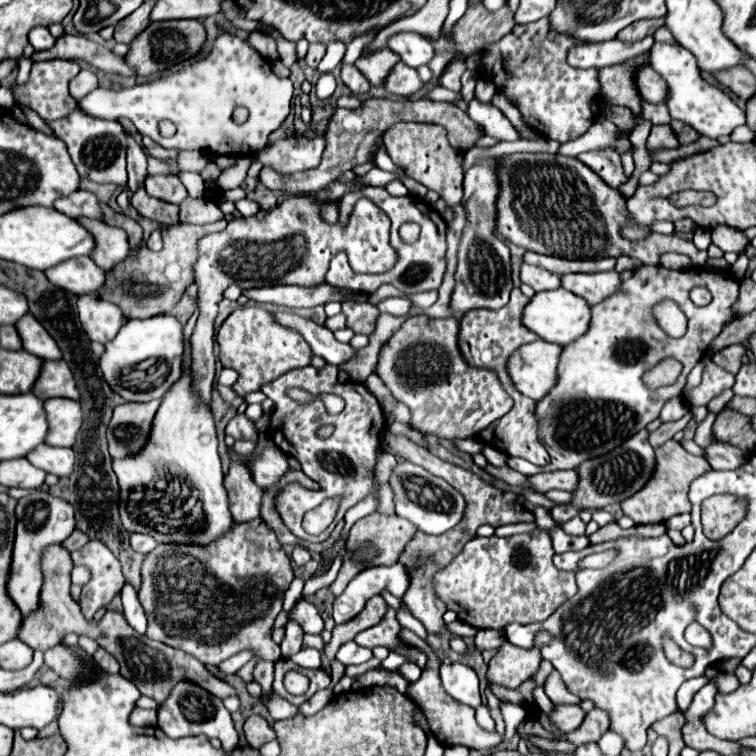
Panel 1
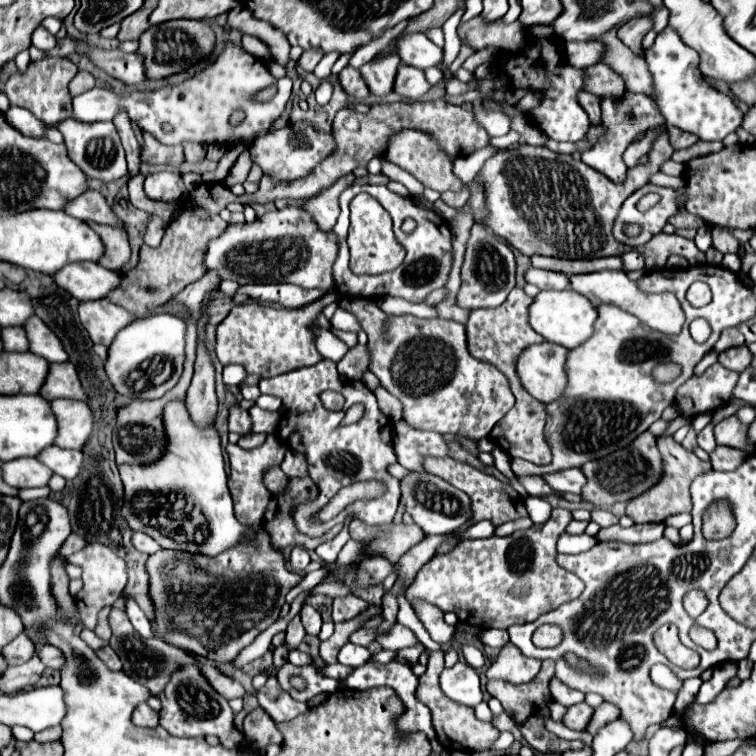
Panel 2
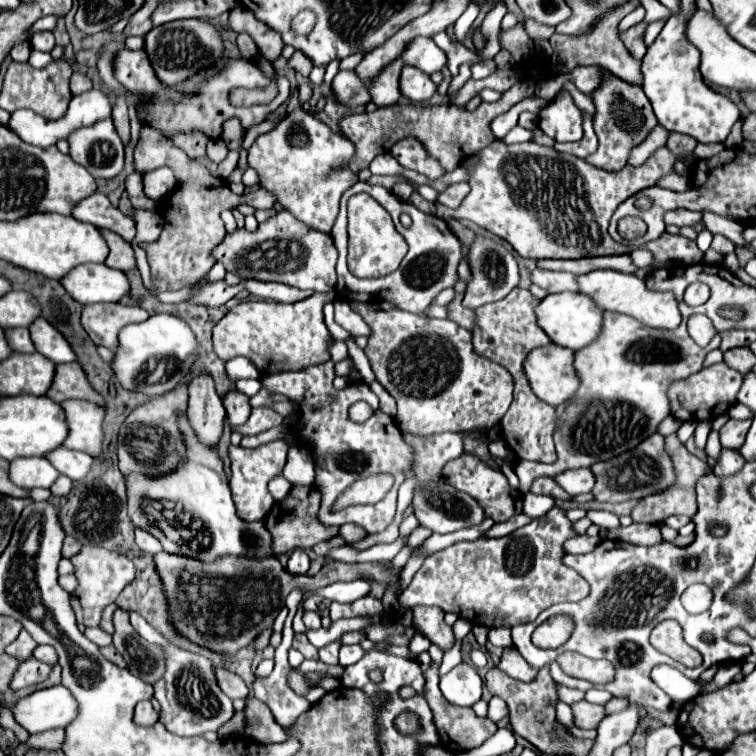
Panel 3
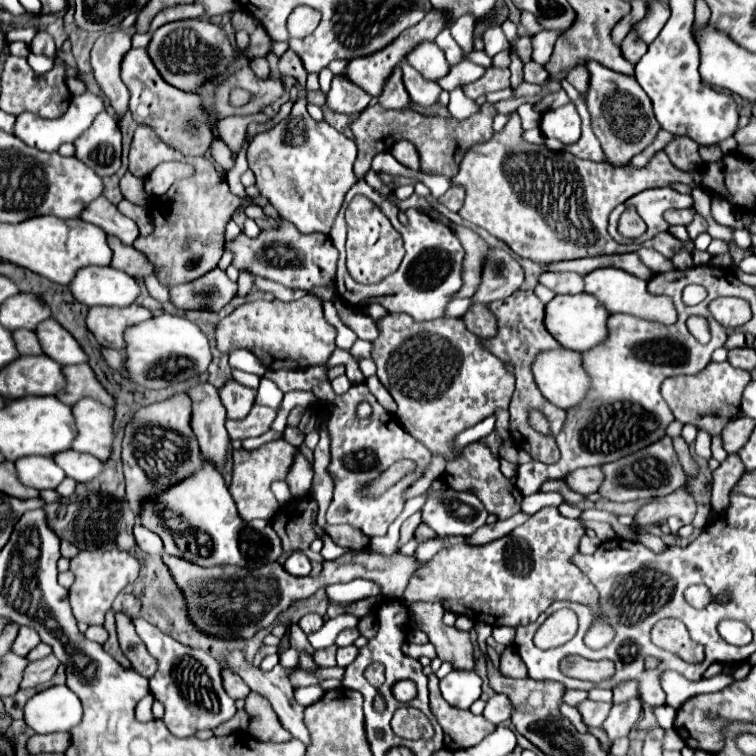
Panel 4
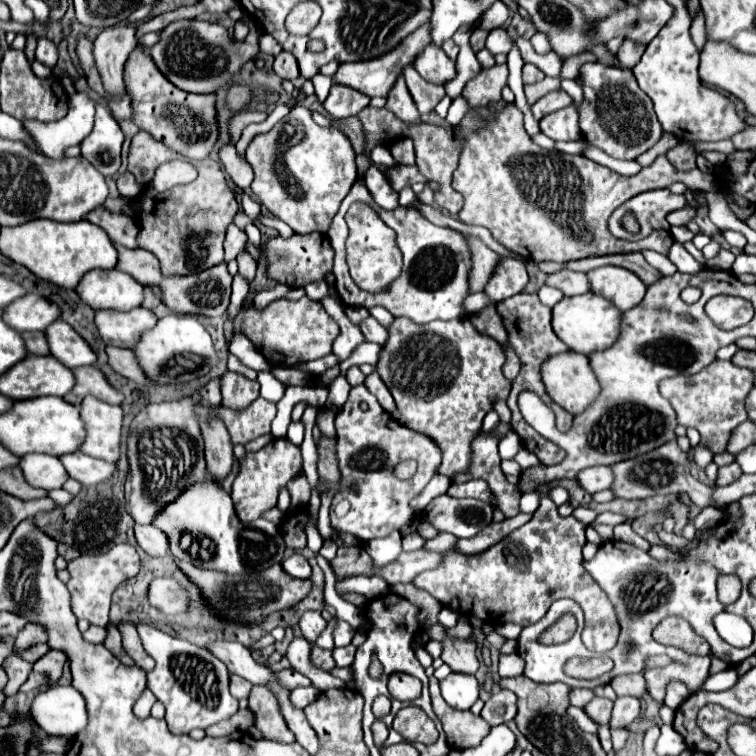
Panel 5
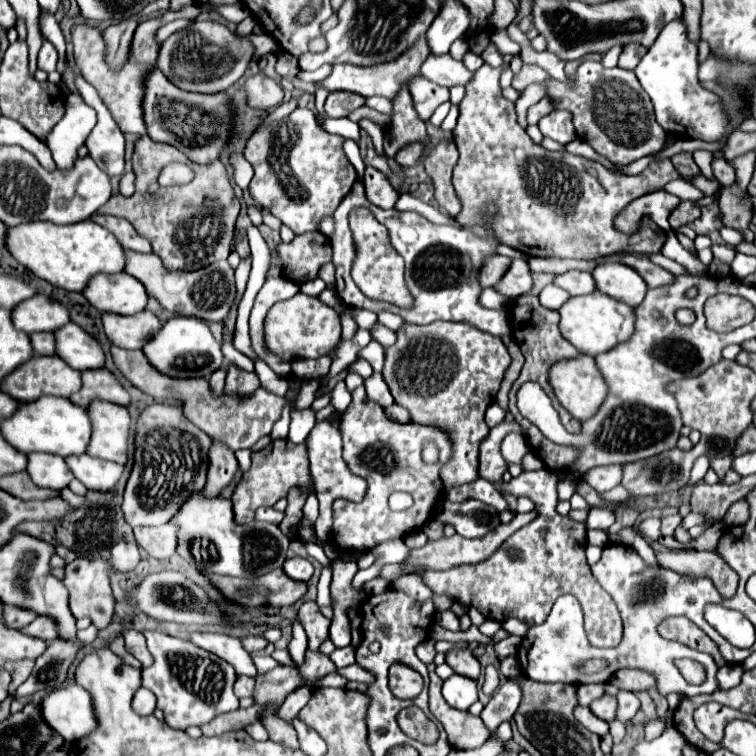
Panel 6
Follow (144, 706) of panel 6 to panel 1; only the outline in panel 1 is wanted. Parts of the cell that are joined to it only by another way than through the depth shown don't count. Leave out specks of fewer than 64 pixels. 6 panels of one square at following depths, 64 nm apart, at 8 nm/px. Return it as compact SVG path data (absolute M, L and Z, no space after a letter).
M134 708L130 714L130 722L134 726L156 726L156 710Z

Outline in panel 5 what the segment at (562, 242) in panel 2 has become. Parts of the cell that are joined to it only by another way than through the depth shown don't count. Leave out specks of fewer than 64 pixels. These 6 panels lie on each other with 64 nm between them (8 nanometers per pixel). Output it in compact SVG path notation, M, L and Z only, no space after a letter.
M492 66L482 68L480 76L472 78L464 86L462 96L470 104L470 114L466 114L460 122L464 148L452 178L452 188L464 196L464 208L458 214L460 222L488 228L500 244L516 254L534 262L570 262L590 256L642 250L666 254L674 242L670 234L656 230L640 242L620 240L608 232L610 214L626 200L648 190L668 188L672 182L684 182L688 188L702 192L716 190L720 186L712 174L704 174L698 168L690 172L672 168L666 156L658 156L650 166L628 178L584 156L542 150L526 134L522 126L522 112L514 104L506 104L498 112L490 108L494 120L476 112L480 106L488 108L492 102L502 100L500 90L506 86L506 78L508 66Z

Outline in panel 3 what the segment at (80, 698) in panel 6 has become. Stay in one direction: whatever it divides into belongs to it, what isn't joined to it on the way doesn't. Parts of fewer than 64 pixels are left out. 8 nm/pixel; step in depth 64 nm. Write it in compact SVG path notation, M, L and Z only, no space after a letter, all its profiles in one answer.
M60 684L38 690L18 700L12 712L22 728L26 728L30 734L38 734L46 730L66 728L76 718L78 704L68 688Z

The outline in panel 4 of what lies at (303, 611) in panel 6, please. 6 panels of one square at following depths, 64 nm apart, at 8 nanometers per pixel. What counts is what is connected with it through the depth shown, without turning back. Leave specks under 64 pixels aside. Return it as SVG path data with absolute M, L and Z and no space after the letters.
M306 614L306 616L302 616L300 622L298 622L298 626L300 626L306 634L312 634L312 632L320 630L322 624L324 624L324 620L322 620L320 614Z

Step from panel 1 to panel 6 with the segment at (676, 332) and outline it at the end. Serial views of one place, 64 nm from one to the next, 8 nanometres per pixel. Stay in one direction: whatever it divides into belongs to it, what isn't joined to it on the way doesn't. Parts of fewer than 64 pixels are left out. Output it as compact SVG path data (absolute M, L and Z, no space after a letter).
M620 262L600 264L592 272L592 276L596 282L596 290L616 300L624 300L630 306L638 306L644 300L644 294L648 292L644 278L634 268Z

